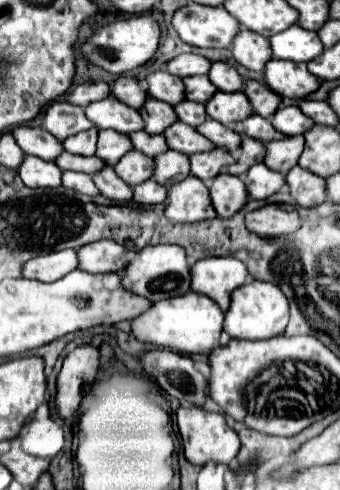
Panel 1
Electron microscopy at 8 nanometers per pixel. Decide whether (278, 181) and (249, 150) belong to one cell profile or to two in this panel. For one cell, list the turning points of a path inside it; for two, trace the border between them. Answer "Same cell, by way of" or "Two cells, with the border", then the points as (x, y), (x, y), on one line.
Two cells, with the border (243, 177), (243, 175), (246, 174), (246, 172), (252, 166), (255, 166), (259, 163), (263, 163)

